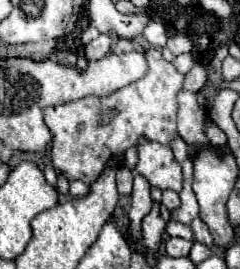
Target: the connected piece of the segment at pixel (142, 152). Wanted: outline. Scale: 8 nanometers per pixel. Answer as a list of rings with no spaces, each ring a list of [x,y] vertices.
[[[145,137],[137,141],[135,171],[143,175],[153,187],[181,191],[181,185],[183,185],[181,165],[173,157],[173,151],[157,141],[151,141]]]

